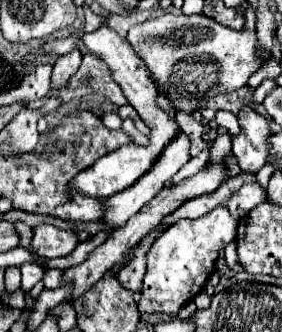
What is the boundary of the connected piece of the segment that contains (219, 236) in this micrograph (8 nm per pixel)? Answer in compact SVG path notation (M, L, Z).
M215 207L207 215L197 219L179 219L173 223L147 253L147 273L141 299L137 303L139 313L169 313L179 309L203 291L205 281L215 271L219 251L225 249L237 235L237 219L231 217L227 207Z

